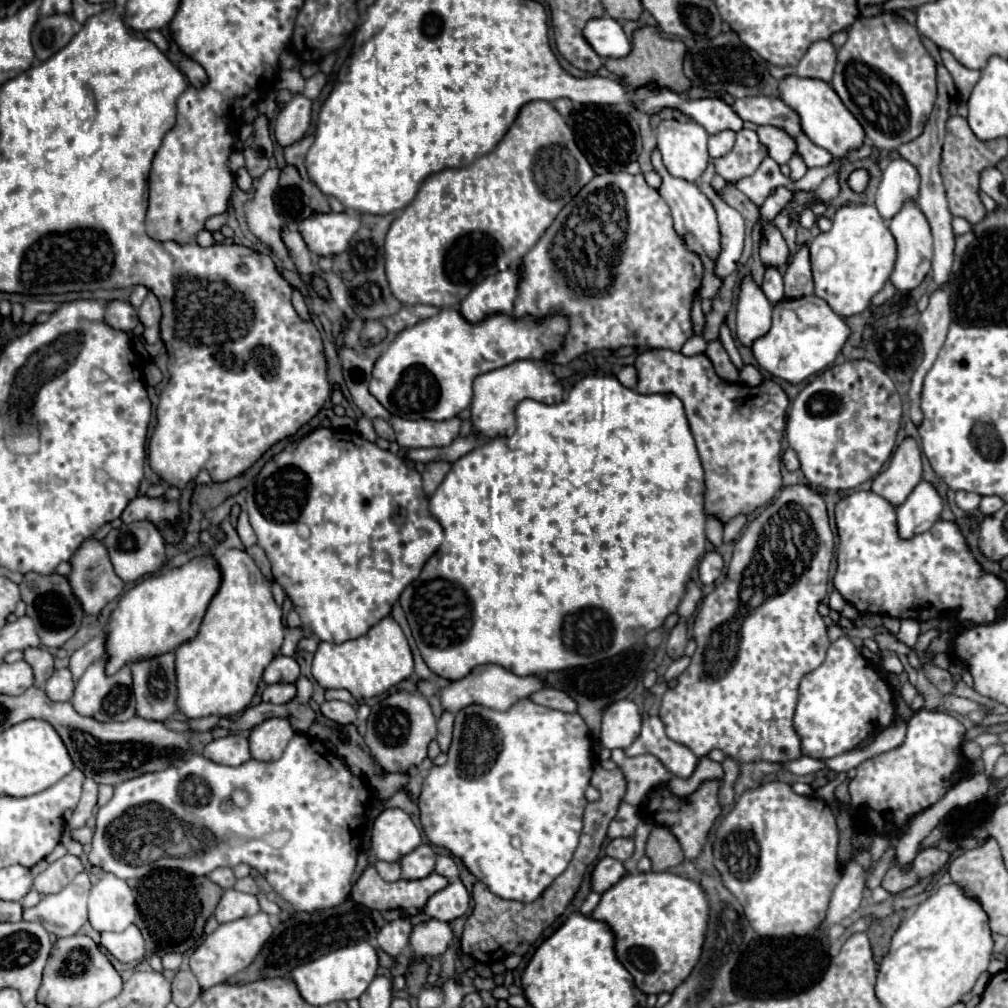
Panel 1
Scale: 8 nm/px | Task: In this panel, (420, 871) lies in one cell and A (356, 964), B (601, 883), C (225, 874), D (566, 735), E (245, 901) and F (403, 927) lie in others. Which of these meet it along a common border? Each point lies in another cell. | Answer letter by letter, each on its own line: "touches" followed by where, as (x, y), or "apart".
A: apart
B: apart
C: apart
D: touches (431, 845)
E: apart
F: apart

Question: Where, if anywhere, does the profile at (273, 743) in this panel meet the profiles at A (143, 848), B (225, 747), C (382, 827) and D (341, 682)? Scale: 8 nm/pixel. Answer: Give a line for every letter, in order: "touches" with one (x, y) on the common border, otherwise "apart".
A: touches (275, 759)
B: touches (249, 748)
C: apart
D: apart

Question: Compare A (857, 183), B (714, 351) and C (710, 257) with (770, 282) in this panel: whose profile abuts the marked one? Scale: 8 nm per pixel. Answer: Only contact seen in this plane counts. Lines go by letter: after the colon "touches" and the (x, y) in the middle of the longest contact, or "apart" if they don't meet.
A: apart
B: apart
C: apart

